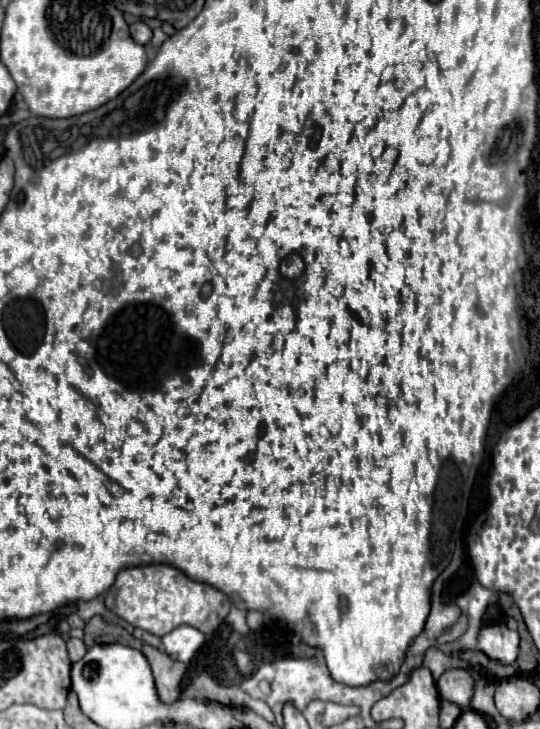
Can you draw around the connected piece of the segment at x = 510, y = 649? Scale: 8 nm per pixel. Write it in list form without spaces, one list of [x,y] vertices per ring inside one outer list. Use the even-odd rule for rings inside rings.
[[[505,624],[485,626],[479,632],[477,648],[501,664],[513,664],[519,650],[519,634],[511,632]]]

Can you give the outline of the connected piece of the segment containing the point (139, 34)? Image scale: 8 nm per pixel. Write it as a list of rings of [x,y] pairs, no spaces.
[[[135,22],[135,24],[131,24],[131,36],[135,42],[145,46],[151,40],[151,28],[143,22]]]

